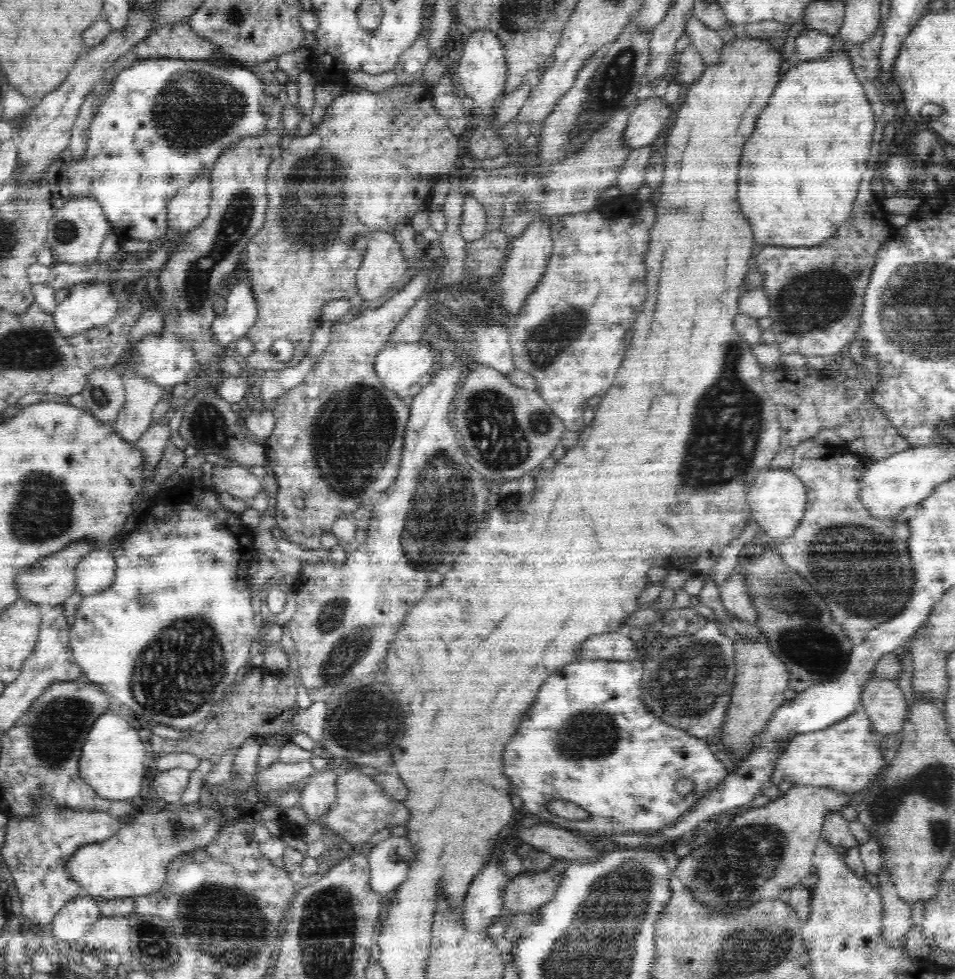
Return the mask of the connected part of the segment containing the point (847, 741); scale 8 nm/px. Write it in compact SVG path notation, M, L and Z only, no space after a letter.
M860 708L854 714L850 714L848 718L836 722L828 728L816 732L804 732L804 734L794 736L792 740L788 740L788 746L784 748L784 752L776 760L772 778L764 787L778 786L786 779L786 781L792 781L796 785L831 788L836 792L843 792L843 794L860 794L870 782L874 782L876 776L886 772L888 769L886 766L886 760L880 751L880 735L874 732L866 712Z

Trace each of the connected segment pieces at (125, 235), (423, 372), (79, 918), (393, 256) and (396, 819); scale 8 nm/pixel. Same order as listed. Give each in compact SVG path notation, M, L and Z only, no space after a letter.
M156 57L121 70L105 102L97 107L84 158L69 166L71 196L93 196L120 242L141 240L155 246L168 238L167 208L178 191L203 173L212 172L226 148L265 132L269 120L265 112L267 97L254 67L242 66L236 58L232 58L232 68L212 66L206 60Z
M427 341L398 342L398 344L386 344L375 358L375 371L388 390L397 395L403 395L410 386L423 383L429 375L432 364L438 361L438 344Z
M85 895L74 897L53 918L51 922L53 938L60 942L78 940L100 917L98 898Z
M390 232L372 233L360 268L356 271L356 286L367 302L380 298L390 287L402 280L411 263L404 259L399 243Z
M348 769L337 777L337 795L328 812L316 822L328 826L338 834L338 838L351 846L369 842L371 836L384 828L404 824L410 813L402 801L391 799L366 773L358 769Z

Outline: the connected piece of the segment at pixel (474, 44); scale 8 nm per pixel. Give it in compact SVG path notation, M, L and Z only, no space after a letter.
M486 28L466 32L464 49L456 69L453 69L455 84L461 94L472 98L476 114L488 115L497 99L505 92L507 78L507 60L505 48L498 37Z

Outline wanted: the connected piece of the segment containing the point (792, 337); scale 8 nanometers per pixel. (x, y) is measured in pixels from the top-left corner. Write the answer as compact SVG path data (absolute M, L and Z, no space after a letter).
M868 176L862 180L854 210L851 210L848 220L823 244L811 247L766 246L753 258L750 268L764 274L763 288L771 306L768 316L773 320L770 327L782 353L798 353L807 357L837 355L857 336L865 290L875 265L875 256L895 231L886 222L887 210L882 200L874 196L870 182L872 179Z

